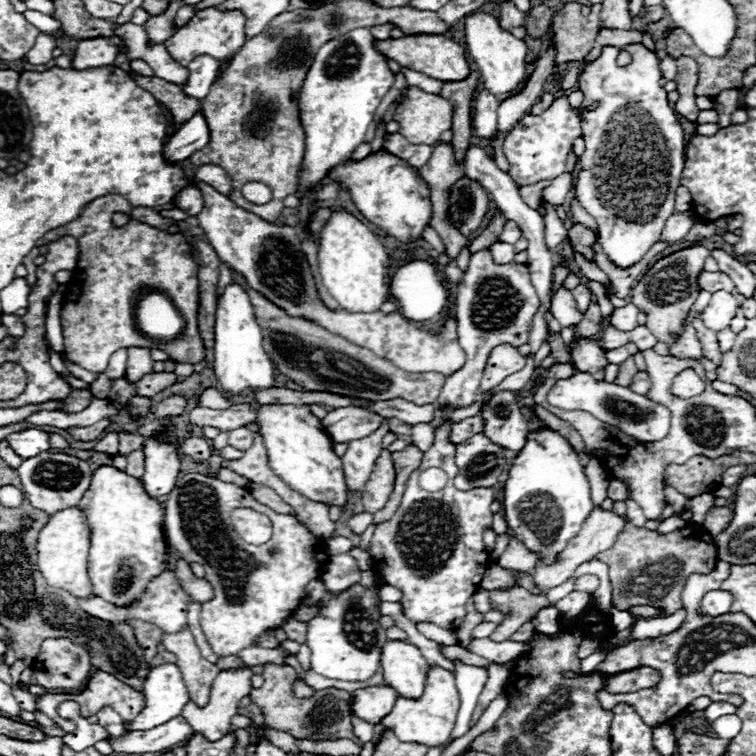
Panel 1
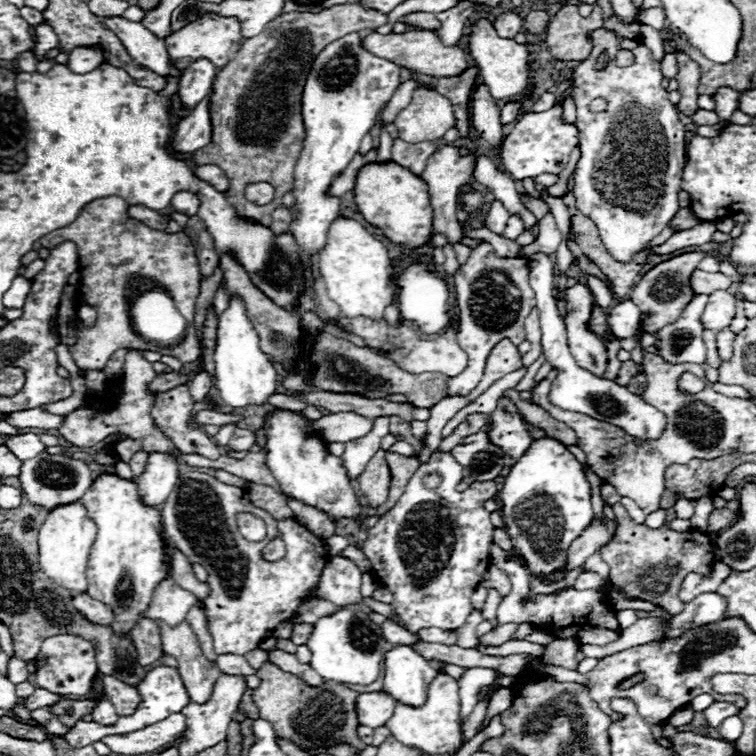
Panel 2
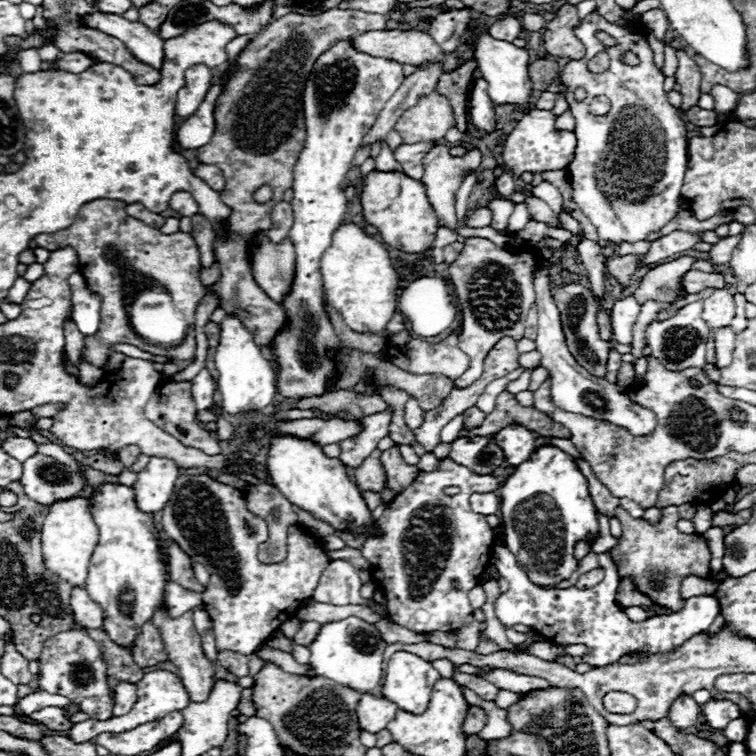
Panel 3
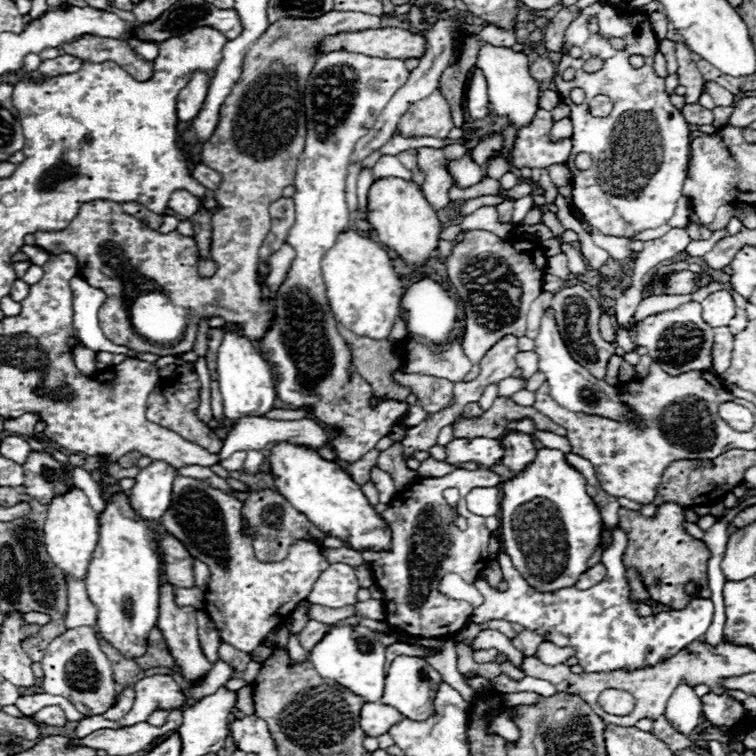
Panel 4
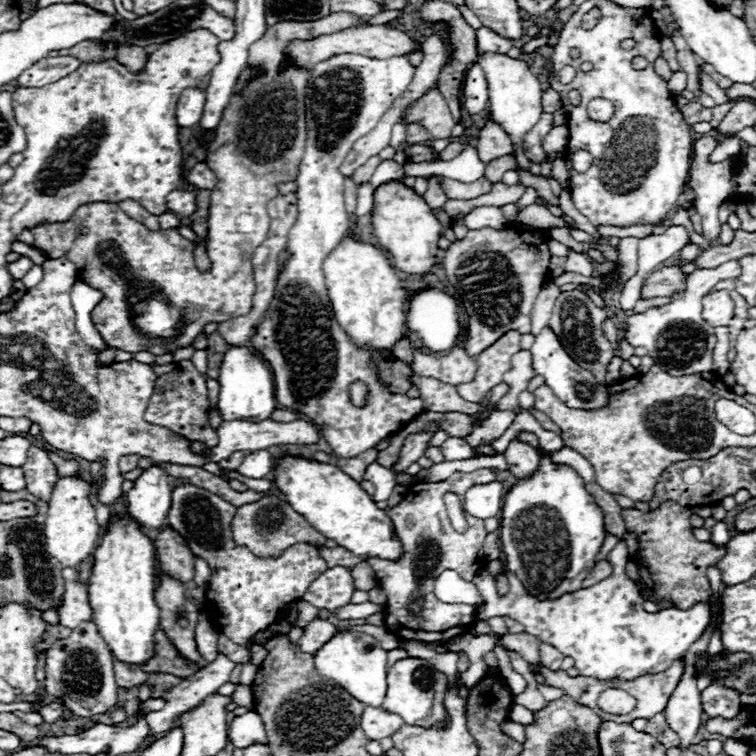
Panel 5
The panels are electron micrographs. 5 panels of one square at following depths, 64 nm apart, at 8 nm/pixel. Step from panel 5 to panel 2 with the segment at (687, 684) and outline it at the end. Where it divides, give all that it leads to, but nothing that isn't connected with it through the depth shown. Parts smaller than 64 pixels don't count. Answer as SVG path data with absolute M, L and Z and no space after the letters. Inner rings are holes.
M686 704L684 708L676 710L676 712L668 718L668 722L670 722L672 726L684 726L684 724L688 724L692 718L694 718L694 710L692 710L690 704Z

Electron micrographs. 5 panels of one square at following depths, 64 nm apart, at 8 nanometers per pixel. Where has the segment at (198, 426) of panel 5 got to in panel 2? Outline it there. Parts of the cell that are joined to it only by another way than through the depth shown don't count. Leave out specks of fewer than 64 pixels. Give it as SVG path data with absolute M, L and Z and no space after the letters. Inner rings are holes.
M176 386L168 392L156 394L150 416L160 426L176 448L184 454L200 454L210 460L218 460L220 448L200 430L190 428L186 422L192 416L192 396L186 386Z

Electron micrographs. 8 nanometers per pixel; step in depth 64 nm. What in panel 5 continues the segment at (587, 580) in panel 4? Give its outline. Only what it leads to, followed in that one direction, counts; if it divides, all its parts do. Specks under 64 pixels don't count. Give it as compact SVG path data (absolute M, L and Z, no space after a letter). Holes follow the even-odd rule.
M602 560L602 562L596 562L596 566L592 568L592 572L584 578L584 582L582 582L582 588L588 588L588 586L594 586L596 582L600 582L600 580L604 580L604 578L608 578L612 574L612 566L606 562L606 560Z

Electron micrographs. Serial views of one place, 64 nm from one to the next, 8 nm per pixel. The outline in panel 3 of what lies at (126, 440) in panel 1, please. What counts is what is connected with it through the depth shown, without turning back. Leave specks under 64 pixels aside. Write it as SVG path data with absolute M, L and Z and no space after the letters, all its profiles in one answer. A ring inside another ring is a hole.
M134 444L124 446L124 448L120 448L120 452L118 452L118 460L120 460L124 466L132 466L138 456L140 456L140 448L134 446Z

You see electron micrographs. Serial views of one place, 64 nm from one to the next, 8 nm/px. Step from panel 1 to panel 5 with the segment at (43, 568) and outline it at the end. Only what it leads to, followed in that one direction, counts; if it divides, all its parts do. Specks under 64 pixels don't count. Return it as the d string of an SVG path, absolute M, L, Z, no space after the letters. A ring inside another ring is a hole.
M60 478L56 492L52 492L52 500L48 502L48 516L44 524L44 538L46 538L46 552L54 556L64 568L78 568L88 554L94 552L98 546L98 532L100 524L94 516L94 506L88 500L90 488L84 480L78 478Z

